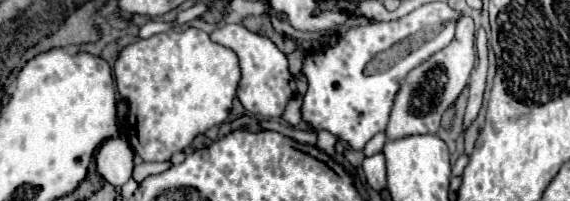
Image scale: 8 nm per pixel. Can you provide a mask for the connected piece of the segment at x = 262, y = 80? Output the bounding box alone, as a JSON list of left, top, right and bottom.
[211,24,295,116]

